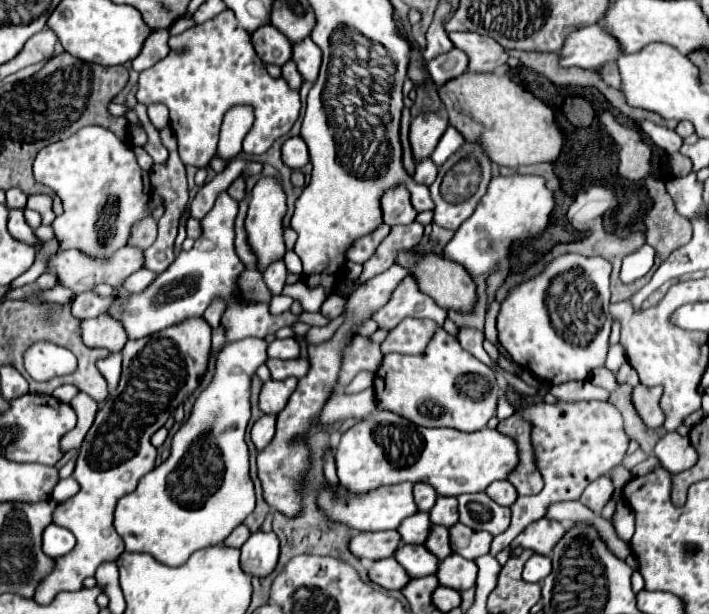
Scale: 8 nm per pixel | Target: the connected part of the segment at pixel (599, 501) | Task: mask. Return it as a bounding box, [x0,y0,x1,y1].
[579,476,613,514]

